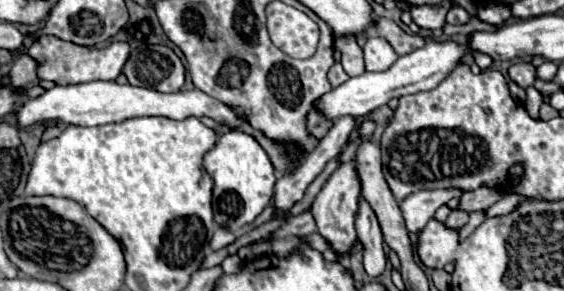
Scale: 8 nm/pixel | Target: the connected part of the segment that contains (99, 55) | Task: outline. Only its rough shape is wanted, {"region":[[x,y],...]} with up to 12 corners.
{"region":[[41,36],[29,54],[41,80],[115,80],[129,44],[87,48]]}

